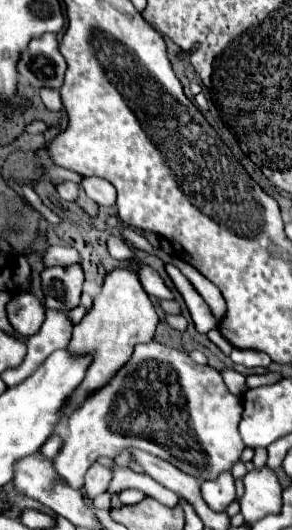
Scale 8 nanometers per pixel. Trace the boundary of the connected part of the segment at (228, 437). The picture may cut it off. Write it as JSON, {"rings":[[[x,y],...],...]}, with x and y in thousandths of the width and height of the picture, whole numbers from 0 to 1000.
{"rings":[[[510,643],[497,651],[469,651],[449,677],[373,715],[373,723],[298,745],[298,753],[236,779],[216,847],[188,866],[188,885],[250,923],[271,923],[284,915],[291,889],[332,870],[332,862],[401,862],[421,847],[469,843],[592,874],[682,908],[736,904],[757,889],[791,885],[839,847],[818,821],[825,779],[825,753],[777,734],[743,696],[668,685],[640,662],[606,662],[538,643]]]}

